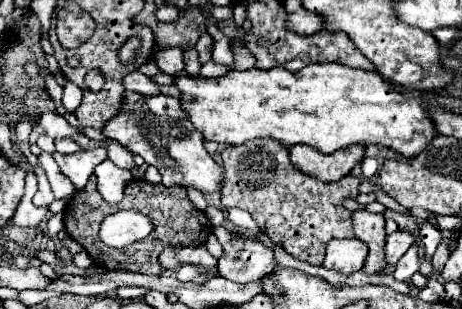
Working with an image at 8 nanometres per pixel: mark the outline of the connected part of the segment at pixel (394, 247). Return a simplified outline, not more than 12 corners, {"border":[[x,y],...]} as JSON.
{"border":[[396,231],[386,239],[386,273],[410,249],[414,237]]}

